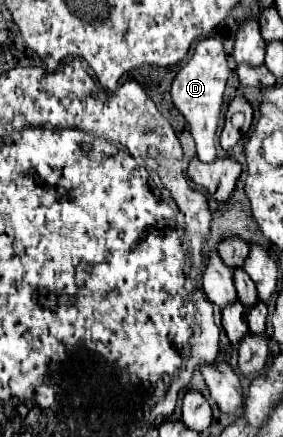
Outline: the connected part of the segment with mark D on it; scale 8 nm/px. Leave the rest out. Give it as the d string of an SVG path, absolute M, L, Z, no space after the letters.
M206 37L196 45L190 61L176 73L176 77L172 81L172 101L174 101L176 109L188 121L190 133L196 141L198 159L204 163L210 163L216 159L216 129L218 129L218 121L220 121L222 95L224 95L228 75L230 75L230 69L226 63L226 53L224 53L222 41L218 37Z

